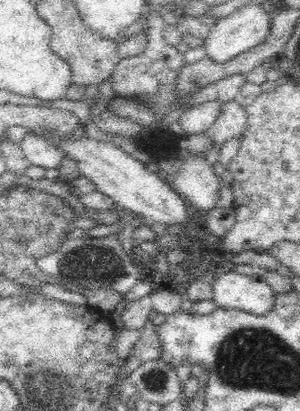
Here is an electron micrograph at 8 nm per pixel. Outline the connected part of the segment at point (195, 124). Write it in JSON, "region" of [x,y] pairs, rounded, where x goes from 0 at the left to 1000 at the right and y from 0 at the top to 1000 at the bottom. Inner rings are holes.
{"region":[[[707,243],[630,260],[590,292],[610,314],[610,331],[670,326],[697,316],[737,273],[737,258],[737,246]]]}

